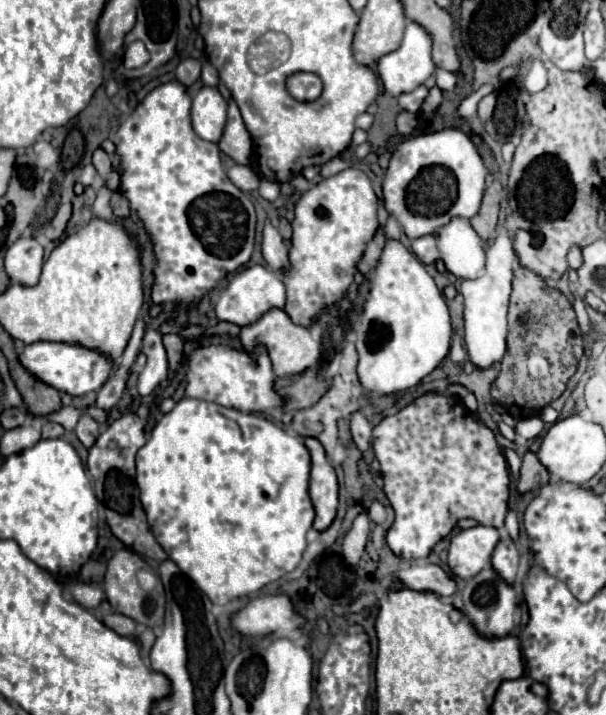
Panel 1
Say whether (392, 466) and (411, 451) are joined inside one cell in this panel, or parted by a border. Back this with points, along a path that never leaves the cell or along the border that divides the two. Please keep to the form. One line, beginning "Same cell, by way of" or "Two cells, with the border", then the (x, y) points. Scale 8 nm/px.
Same cell, by way of (402, 462)

